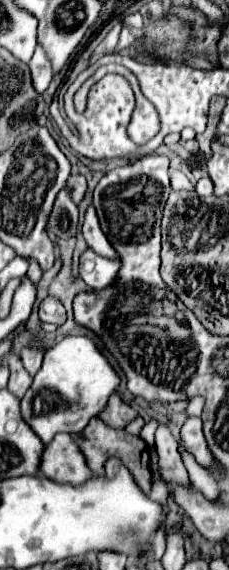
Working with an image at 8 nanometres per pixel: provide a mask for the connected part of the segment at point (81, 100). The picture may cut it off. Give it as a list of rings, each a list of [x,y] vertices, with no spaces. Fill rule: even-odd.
[[[93,77],[89,79],[89,81],[85,81],[81,87],[79,87],[79,91],[75,93],[75,111],[77,113],[83,113],[85,111],[85,105],[87,105],[87,91],[91,89],[91,85],[95,85],[97,81],[93,81]]]

